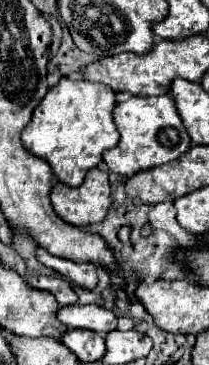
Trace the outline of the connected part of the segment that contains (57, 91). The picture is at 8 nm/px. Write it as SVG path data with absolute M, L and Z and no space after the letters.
M63 77L35 107L31 123L21 133L23 147L31 155L45 159L61 183L79 187L85 179L85 173L101 163L103 151L115 147L119 141L119 133L111 115L113 107L115 91L111 91L107 85L71 81Z

